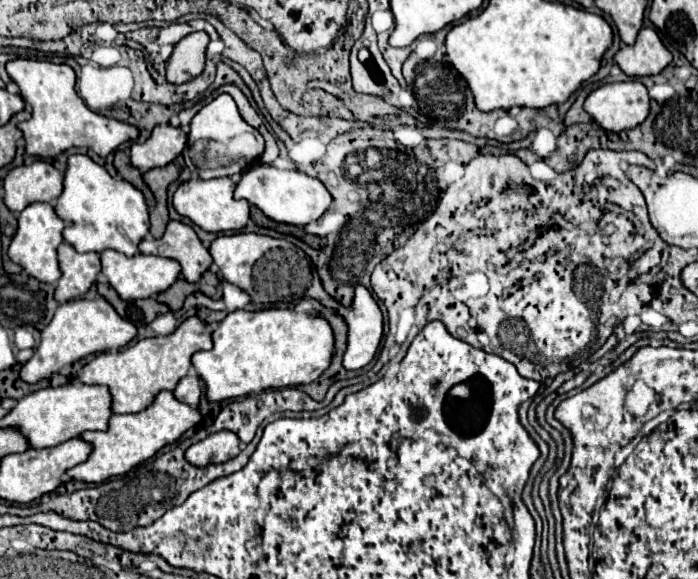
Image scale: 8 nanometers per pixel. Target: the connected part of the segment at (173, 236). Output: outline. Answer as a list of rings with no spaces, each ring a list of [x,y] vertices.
[[[176,220],[168,222],[166,234],[160,240],[144,238],[138,244],[138,250],[142,254],[166,256],[166,258],[178,260],[180,266],[182,266],[182,276],[188,282],[198,282],[200,276],[212,264],[212,256],[202,246],[196,232],[190,226],[186,226],[182,222],[176,222]]]

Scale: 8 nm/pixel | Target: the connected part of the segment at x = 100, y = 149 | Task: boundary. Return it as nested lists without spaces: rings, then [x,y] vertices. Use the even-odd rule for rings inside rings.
[[[16,58],[6,64],[6,72],[18,84],[20,96],[32,106],[32,118],[20,122],[18,128],[26,140],[26,154],[36,158],[54,158],[68,148],[92,148],[106,158],[120,144],[138,138],[138,128],[114,118],[92,112],[76,94],[76,74],[68,64],[52,64],[46,60]]]

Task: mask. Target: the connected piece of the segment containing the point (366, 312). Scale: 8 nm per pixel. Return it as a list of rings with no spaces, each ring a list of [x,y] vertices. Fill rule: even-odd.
[[[356,286],[356,296],[350,308],[344,308],[328,294],[320,300],[324,306],[334,308],[348,324],[348,344],[342,366],[346,370],[364,368],[376,354],[382,340],[382,312],[364,286]]]

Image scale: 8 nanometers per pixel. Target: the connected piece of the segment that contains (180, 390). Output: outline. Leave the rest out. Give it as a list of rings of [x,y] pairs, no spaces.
[[[186,376],[186,378],[182,378],[172,394],[176,396],[176,400],[180,400],[180,402],[192,406],[192,408],[198,408],[198,400],[202,396],[200,378],[198,376]]]

